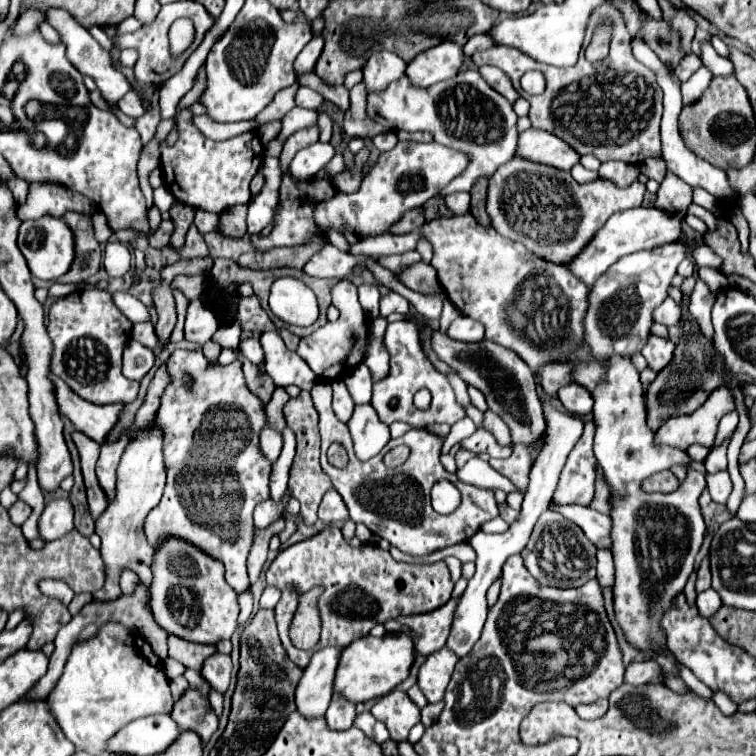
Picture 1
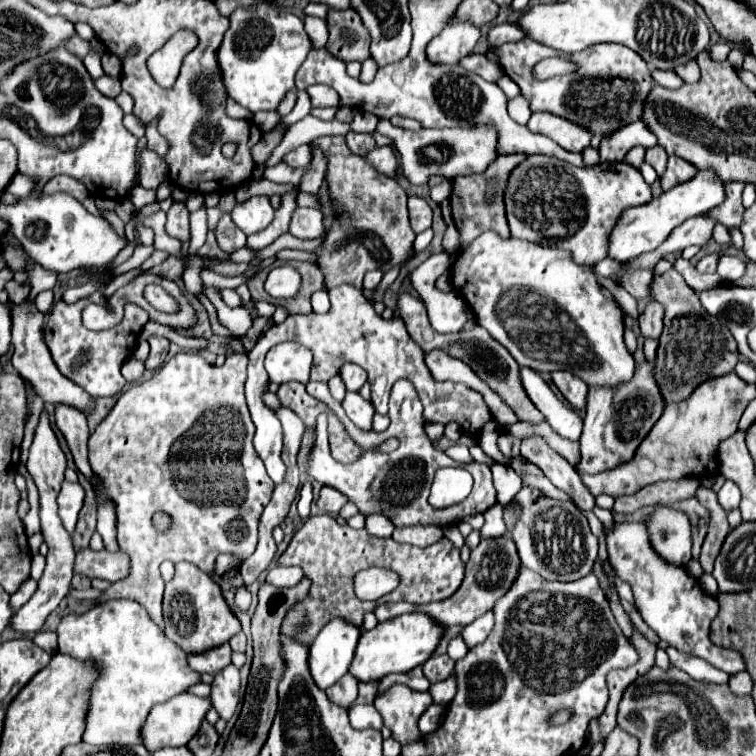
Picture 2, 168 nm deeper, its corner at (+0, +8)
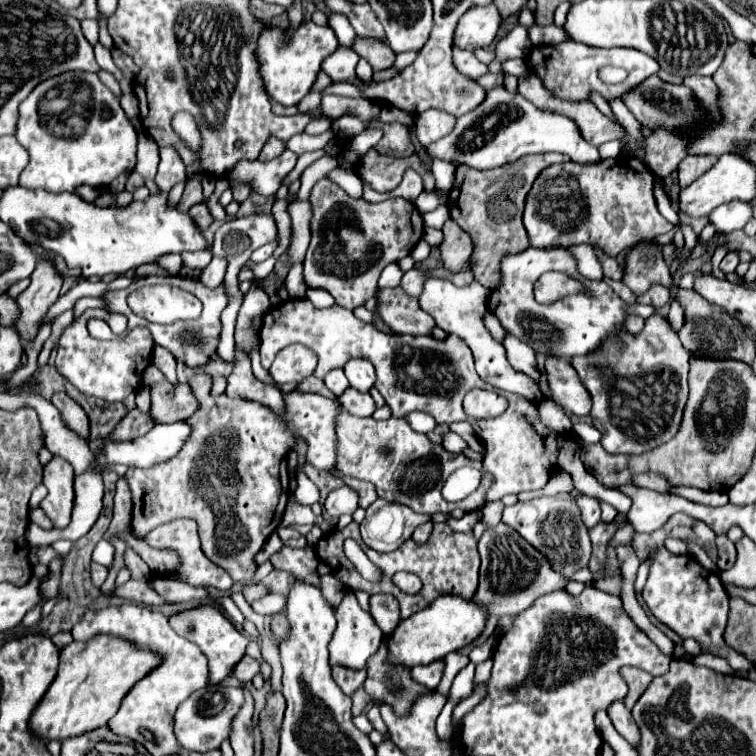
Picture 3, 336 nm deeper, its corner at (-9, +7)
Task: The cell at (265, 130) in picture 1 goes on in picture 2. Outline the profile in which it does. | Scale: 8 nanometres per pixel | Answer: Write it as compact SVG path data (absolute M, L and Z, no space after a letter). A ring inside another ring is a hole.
M296 90L289 91L279 104L277 112L281 116L289 114L289 112L294 108L296 100L297 100L297 91Z

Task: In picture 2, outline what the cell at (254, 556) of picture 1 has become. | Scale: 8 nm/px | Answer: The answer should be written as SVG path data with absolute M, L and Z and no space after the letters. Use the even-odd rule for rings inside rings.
M247 584L237 586L235 604L237 604L241 610L247 610L247 608L249 608L249 604L251 604L251 592L249 592L249 586L247 586Z

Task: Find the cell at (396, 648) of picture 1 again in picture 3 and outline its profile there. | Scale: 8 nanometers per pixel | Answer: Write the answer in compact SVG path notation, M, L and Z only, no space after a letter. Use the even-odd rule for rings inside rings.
M440 595L426 609L414 613L412 617L400 621L396 631L388 639L392 665L416 667L420 663L432 663L446 657L452 651L462 649L476 641L488 621L488 609L484 603L476 603L474 599L464 599L460 595Z

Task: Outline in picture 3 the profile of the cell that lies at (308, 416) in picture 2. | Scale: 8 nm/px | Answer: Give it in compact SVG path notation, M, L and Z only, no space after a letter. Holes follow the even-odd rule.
M310 375L310 377L306 377L302 383L300 383L300 387L298 387L298 391L308 391L308 393L326 393L324 389L328 389L326 385L324 385L324 381L322 379L316 379L314 375Z

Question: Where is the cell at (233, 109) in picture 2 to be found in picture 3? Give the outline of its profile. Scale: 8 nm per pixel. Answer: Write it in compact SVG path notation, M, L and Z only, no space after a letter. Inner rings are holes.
M272 136L270 137L270 143L262 149L262 153L260 153L258 159L262 159L262 161L270 161L270 159L278 157L284 149L286 149L286 143L282 143L282 141L278 141L277 138Z

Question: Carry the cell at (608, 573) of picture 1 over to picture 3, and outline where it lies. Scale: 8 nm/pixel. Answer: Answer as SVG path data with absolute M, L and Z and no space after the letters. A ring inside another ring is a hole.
M712 653L696 655L696 657L692 657L692 661L694 661L696 665L706 665L706 667L710 667L712 671L716 669L718 673L724 673L724 675L732 675L732 673L734 673L732 667L728 665L728 661L726 661L724 657L718 657L718 655L712 655Z

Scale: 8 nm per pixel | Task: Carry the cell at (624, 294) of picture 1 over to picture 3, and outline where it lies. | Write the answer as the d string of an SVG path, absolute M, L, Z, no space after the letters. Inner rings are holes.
M734 199L732 203L724 203L720 207L716 207L710 213L710 221L714 223L718 233L730 233L736 229L742 229L746 225L746 221L752 217L752 203L744 203Z

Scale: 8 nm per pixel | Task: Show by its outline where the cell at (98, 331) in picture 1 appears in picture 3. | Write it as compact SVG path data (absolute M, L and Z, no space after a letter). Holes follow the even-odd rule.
M88 309L78 321L68 325L64 335L60 337L58 355L56 355L58 373L68 383L72 383L78 391L90 397L98 397L106 401L122 401L130 393L136 393L140 389L146 367L152 363L154 339L150 331L146 327L136 327L122 339L98 341L90 337L86 323L88 323Z

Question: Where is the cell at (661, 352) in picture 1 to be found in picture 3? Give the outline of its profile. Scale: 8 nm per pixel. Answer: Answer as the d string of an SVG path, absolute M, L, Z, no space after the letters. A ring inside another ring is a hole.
M652 285L646 293L636 295L636 303L648 303L648 305L654 305L656 309L666 305L668 299L670 299L670 291L666 287L660 287L660 285Z

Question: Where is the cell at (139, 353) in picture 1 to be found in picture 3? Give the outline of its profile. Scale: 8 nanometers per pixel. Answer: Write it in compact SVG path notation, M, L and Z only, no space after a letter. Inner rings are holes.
M144 385L144 389L136 393L136 407L140 411L150 411L150 387Z

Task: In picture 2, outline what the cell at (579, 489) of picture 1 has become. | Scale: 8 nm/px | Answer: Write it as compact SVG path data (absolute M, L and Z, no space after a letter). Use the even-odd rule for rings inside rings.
M653 362L637 366L631 382L617 388L591 388L587 396L587 416L583 420L583 434L579 438L581 458L573 466L577 474L599 474L611 470L633 458L641 440L659 420L665 402L653 378Z

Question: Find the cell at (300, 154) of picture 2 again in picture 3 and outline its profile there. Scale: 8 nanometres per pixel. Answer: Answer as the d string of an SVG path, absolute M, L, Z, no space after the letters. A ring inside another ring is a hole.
M290 149L268 163L262 163L258 159L240 159L240 163L232 167L232 175L228 175L228 181L244 183L252 189L252 193L258 193L262 197L274 197L284 177L294 169L296 159L298 157Z

